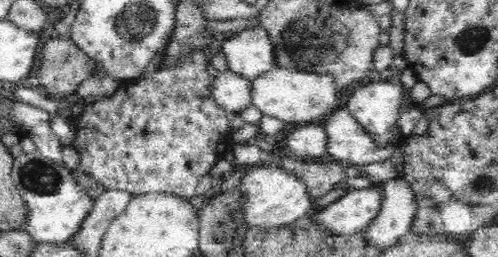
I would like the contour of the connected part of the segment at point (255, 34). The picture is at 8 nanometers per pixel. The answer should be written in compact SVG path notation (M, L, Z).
M261 26L235 33L224 41L221 49L229 69L250 80L264 76L280 65L277 44L271 33Z

